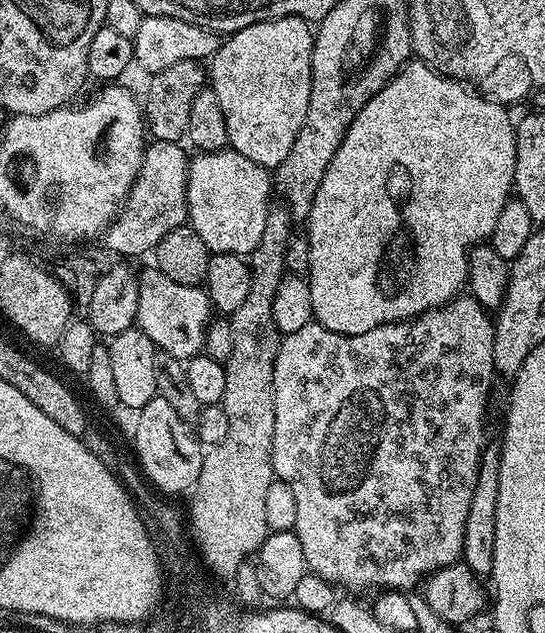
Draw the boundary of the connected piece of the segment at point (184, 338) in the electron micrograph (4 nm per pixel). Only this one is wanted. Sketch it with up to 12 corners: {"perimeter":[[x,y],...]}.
{"perimeter":[[139,270],[135,328],[183,363],[214,317],[207,291]]}

